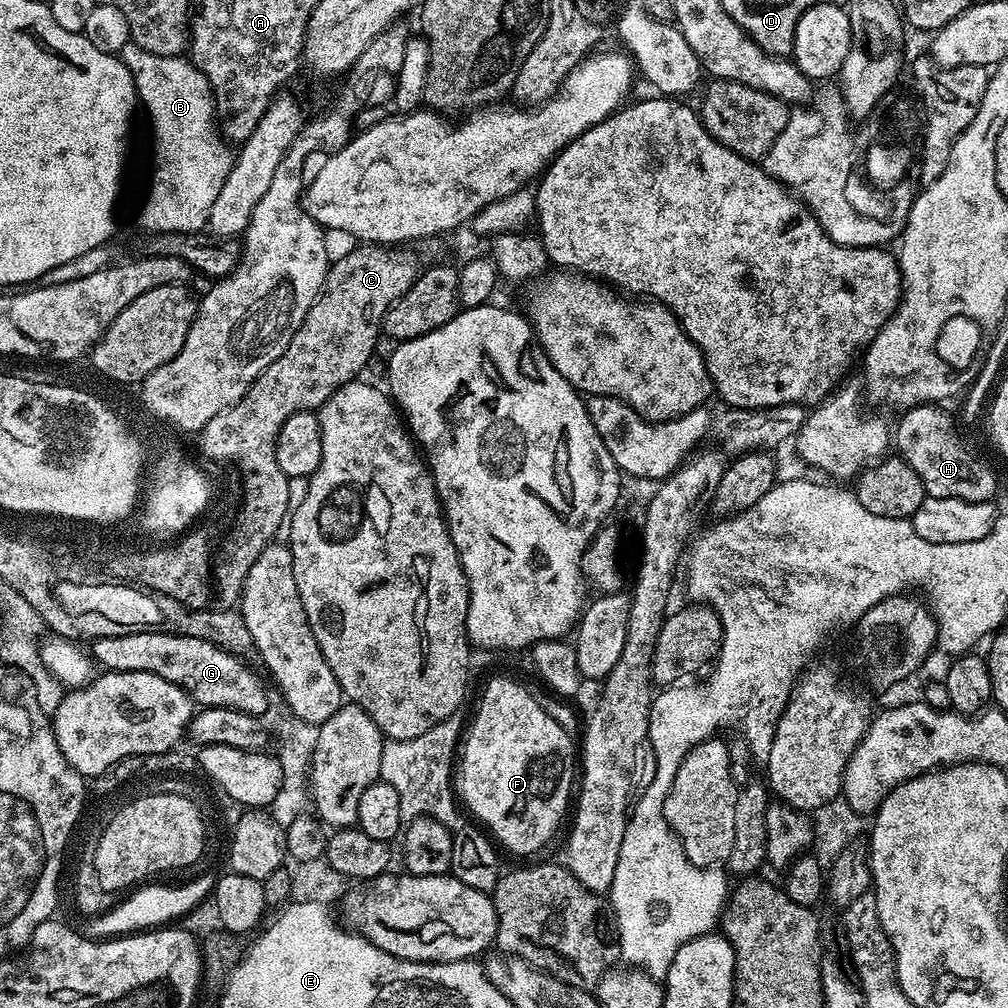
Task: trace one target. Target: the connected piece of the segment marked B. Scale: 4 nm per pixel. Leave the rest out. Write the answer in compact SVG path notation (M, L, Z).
M135 46L129 49L122 59L136 80L139 103L148 111L156 135L152 185L140 212L140 224L148 234L196 232L207 225L210 206L214 206L234 159L233 149L220 144L222 133L208 76L180 56L150 54Z

